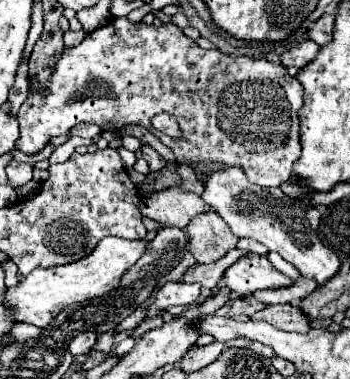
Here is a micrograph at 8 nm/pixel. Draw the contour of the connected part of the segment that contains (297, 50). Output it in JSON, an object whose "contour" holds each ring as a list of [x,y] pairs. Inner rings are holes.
{"contour":[[[307,40],[300,43],[299,46],[295,46],[293,50],[285,50],[281,54],[281,64],[283,66],[297,66],[297,68],[301,68],[303,64],[311,62],[317,56],[319,48],[320,46],[315,44],[315,42]]]}

